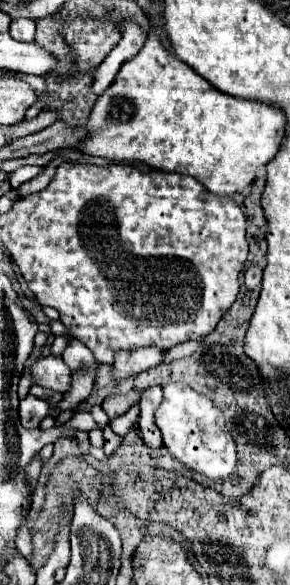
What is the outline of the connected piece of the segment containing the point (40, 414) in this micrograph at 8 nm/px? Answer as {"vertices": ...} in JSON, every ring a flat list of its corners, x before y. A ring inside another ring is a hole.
{"vertices":[[28,394,24,400,20,400,20,420,26,428,38,428,38,424,48,416,48,402,40,400,32,394]]}

